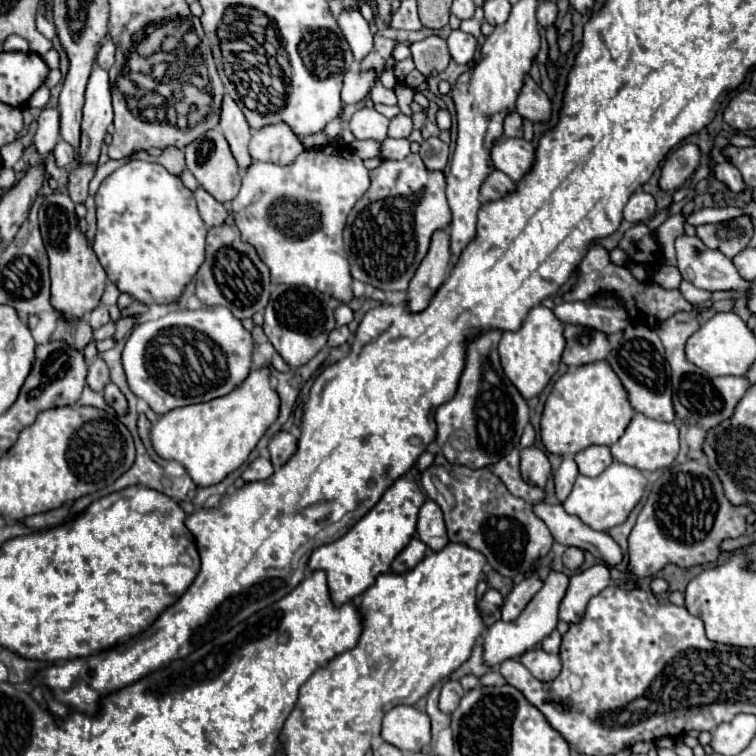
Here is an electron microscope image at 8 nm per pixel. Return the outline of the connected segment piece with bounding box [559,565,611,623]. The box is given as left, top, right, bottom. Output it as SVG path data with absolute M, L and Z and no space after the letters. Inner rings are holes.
M593 565L587 571L571 575L567 593L559 605L559 619L567 623L579 623L585 615L589 599L601 593L609 583L611 575L605 565Z

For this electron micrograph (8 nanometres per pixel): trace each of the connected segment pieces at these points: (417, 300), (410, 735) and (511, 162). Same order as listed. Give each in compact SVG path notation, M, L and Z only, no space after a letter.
M439 229L431 237L429 251L421 261L415 277L407 289L407 301L411 311L423 311L429 305L429 295L441 287L451 263L451 249L449 249L449 233Z
M397 705L383 717L381 737L401 751L421 751L431 741L429 717L411 705Z
M499 137L493 141L491 161L499 171L517 181L521 175L525 175L525 171L529 171L529 163L533 163L533 151L535 147L523 137Z

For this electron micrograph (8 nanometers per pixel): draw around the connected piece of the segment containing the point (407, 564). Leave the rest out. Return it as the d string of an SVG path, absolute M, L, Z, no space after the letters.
M413 537L411 543L409 543L409 545L395 557L395 561L391 563L391 569L393 569L395 573L413 569L413 567L425 557L425 551L427 551L427 545L425 545L421 539Z

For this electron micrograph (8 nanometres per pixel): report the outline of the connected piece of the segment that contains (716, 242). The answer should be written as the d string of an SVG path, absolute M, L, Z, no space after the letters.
M749 215L735 217L723 223L709 223L697 227L697 237L709 247L719 249L729 259L745 249L753 237L753 223Z

